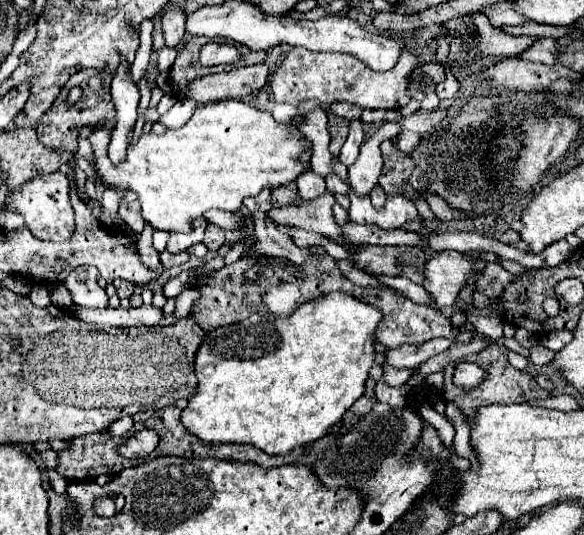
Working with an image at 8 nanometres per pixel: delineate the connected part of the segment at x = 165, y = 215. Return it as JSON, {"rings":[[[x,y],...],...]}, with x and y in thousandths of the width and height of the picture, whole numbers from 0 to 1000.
{"rings":[[[375,187],[341,202],[327,224],[307,243],[286,243],[279,254],[265,250],[241,250],[235,269],[221,269],[217,295],[207,310],[193,310],[183,292],[187,269],[187,243],[170,239],[152,254],[159,288],[163,288],[163,314],[176,340],[187,351],[224,351],[235,359],[241,378],[245,407],[269,430],[293,430],[293,434],[327,434],[330,411],[344,407],[354,393],[409,393],[420,370],[437,370],[450,351],[478,351],[478,348],[502,348],[505,336],[533,318],[533,303],[519,299],[519,288],[529,280],[526,254],[512,243],[522,228],[519,217],[505,217],[495,228],[471,228],[471,221],[443,206],[430,194],[413,187]]]}

